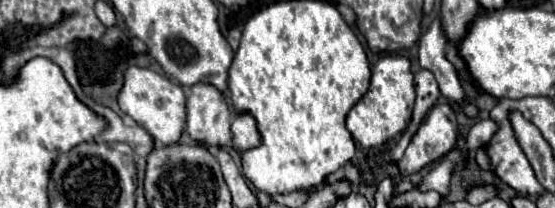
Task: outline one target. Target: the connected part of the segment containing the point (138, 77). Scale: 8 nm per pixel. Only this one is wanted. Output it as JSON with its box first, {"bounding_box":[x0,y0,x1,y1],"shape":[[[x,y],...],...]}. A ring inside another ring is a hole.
{"bounding_box":[119,66,185,144],"shape":[[[129,66],[123,72],[123,88],[119,92],[119,108],[129,114],[139,126],[143,126],[161,144],[175,144],[185,126],[185,94],[171,78],[161,76],[149,68]]]}

